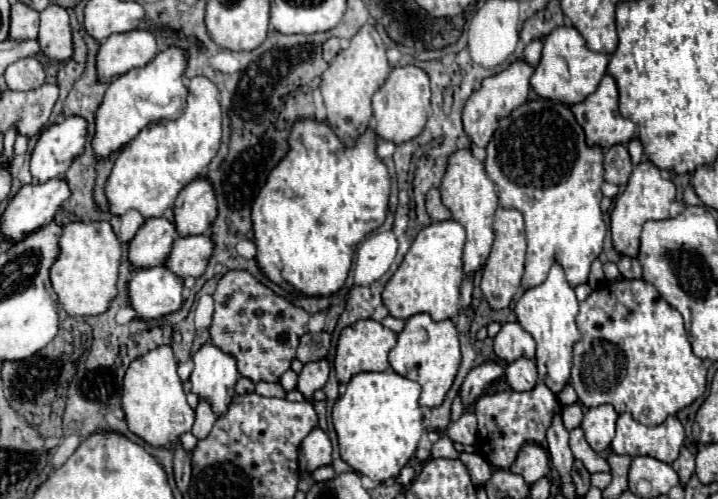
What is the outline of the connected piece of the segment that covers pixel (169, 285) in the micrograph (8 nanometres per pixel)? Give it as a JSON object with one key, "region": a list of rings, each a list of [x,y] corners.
{"region":[[[167,266],[139,268],[129,280],[129,300],[139,318],[161,318],[181,310],[183,288],[183,278]]]}

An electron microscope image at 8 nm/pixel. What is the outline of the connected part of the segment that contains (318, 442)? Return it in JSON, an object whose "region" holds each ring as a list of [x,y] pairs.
{"region":[[[313,428],[313,432],[299,446],[299,470],[313,474],[317,468],[329,464],[331,464],[329,436],[323,430]]]}

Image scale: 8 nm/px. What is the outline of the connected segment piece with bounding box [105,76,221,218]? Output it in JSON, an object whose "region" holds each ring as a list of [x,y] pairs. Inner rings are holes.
{"region":[[[205,76],[191,78],[187,88],[187,108],[177,120],[149,124],[121,150],[105,186],[113,214],[121,216],[125,210],[135,208],[145,218],[163,216],[163,212],[175,202],[181,188],[197,178],[217,154],[221,144],[219,90]]]}

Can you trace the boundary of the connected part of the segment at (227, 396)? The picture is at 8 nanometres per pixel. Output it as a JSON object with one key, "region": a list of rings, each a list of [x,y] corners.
{"region":[[[205,344],[193,356],[195,368],[191,374],[191,390],[203,400],[209,400],[209,406],[217,416],[229,408],[229,400],[235,396],[235,384],[239,380],[235,360],[221,352],[213,344]]]}

